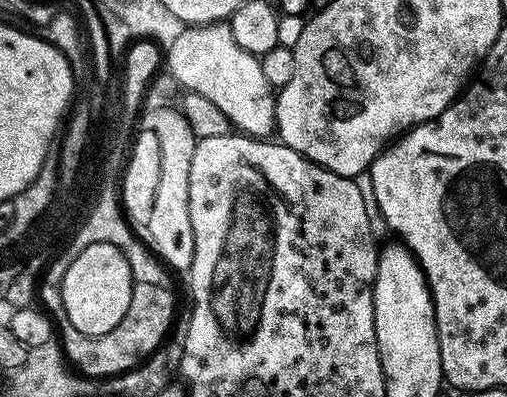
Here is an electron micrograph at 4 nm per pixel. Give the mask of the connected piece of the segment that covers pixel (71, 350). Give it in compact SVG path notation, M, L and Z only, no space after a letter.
M136 284L131 292L131 304L127 304L127 312L111 332L98 338L80 334L70 322L61 320L56 323L55 330L61 334L60 349L66 359L82 375L90 374L93 378L108 380L117 374L125 374L141 365L151 354L162 349L166 341L165 333L173 322L173 294L169 286L155 284Z

